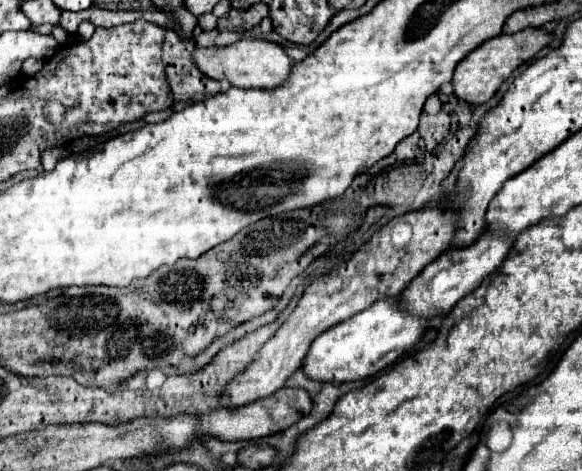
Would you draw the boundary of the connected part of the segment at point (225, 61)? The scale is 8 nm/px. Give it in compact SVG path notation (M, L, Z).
M240 38L234 44L222 48L194 50L192 60L204 76L212 80L228 80L232 86L240 88L276 88L288 78L292 68L292 60L286 56L280 44L260 38Z

